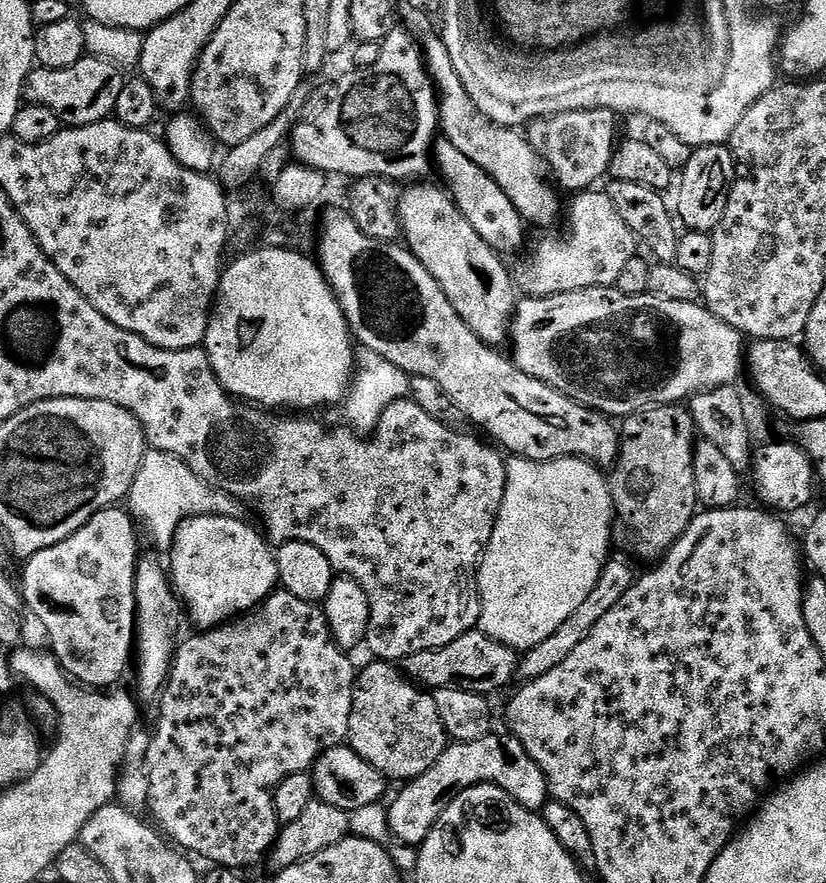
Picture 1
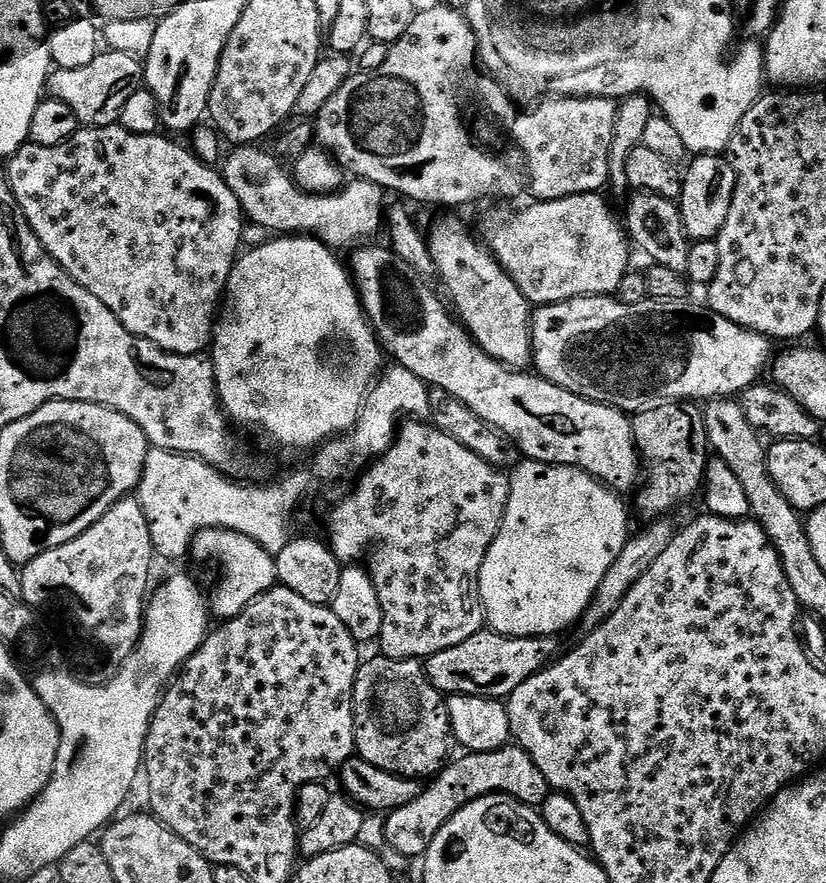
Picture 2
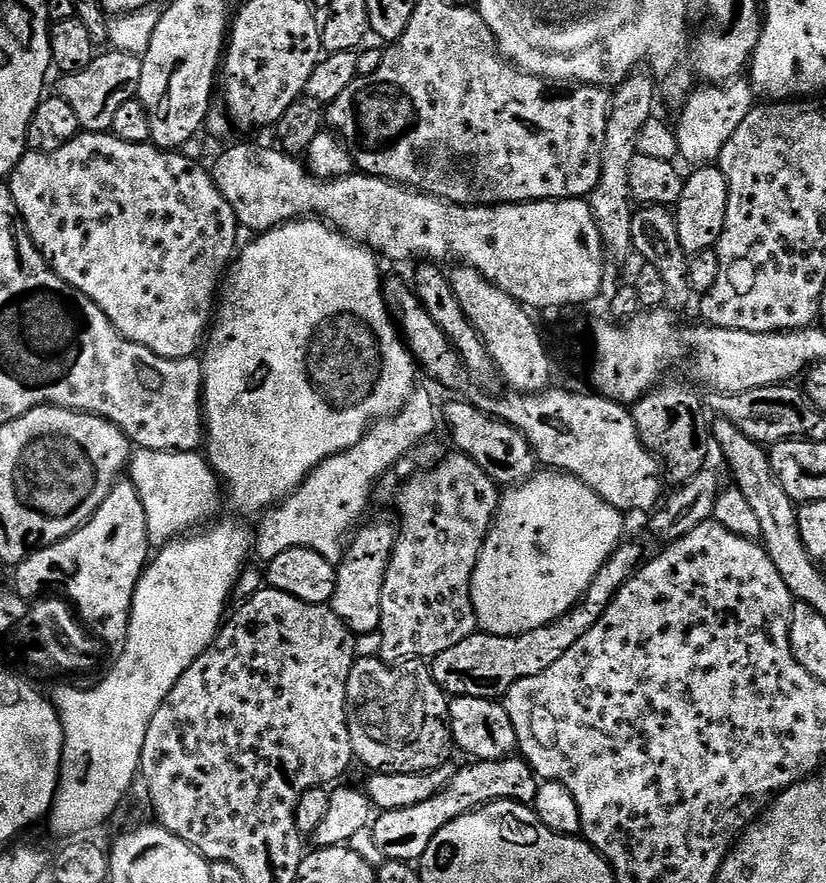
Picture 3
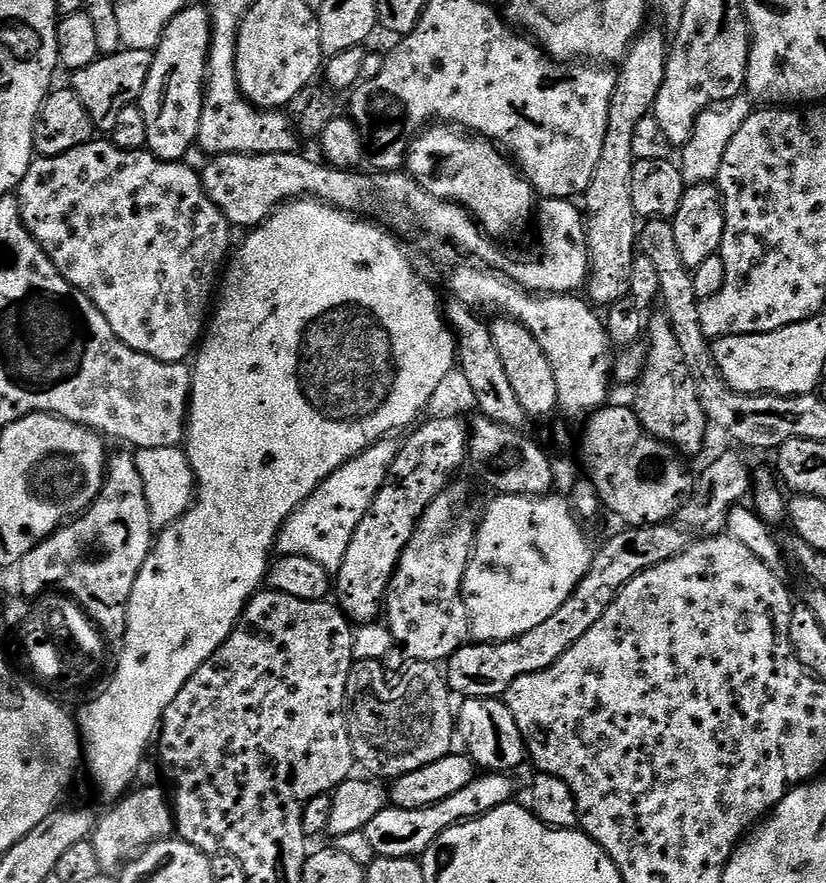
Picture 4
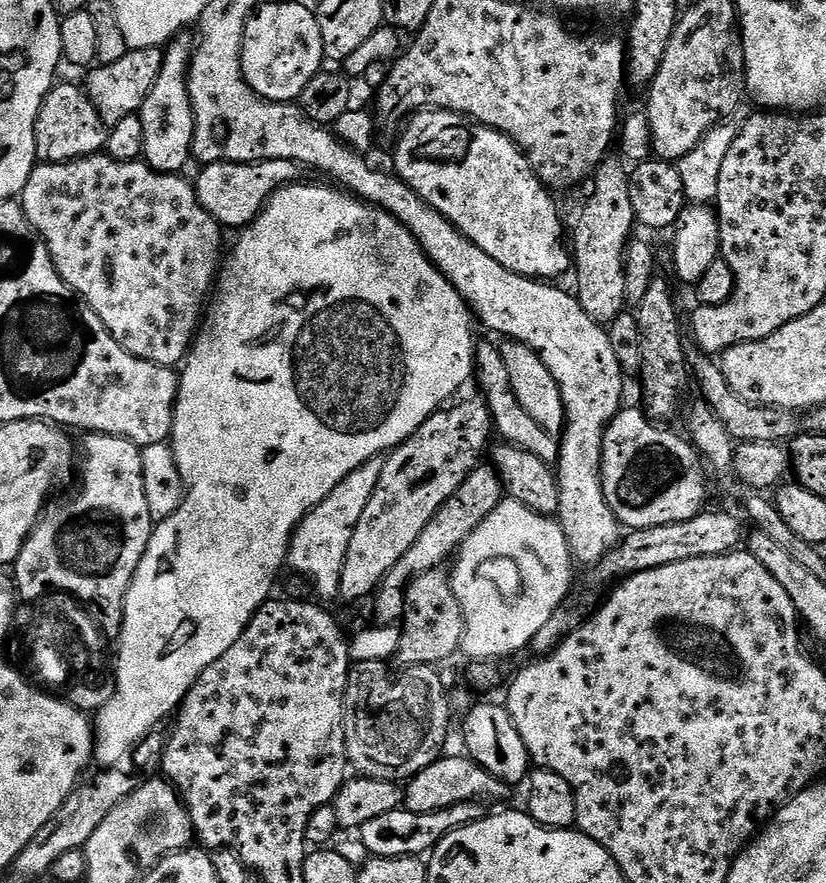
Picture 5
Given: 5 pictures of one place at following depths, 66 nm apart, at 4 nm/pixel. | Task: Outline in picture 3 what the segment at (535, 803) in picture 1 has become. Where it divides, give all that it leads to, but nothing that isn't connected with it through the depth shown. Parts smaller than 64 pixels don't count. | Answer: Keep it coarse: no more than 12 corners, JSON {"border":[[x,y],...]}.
{"border":[[519,755],[468,762],[418,806],[370,825],[385,861],[419,861],[442,826],[494,800],[530,806]]}

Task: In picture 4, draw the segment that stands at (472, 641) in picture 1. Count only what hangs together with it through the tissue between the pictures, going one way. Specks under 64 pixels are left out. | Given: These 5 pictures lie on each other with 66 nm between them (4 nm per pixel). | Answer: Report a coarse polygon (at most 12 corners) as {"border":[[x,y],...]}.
{"border":[[672,522],[624,526],[519,640],[469,642],[449,689],[491,700],[554,666],[620,591],[686,551]]}

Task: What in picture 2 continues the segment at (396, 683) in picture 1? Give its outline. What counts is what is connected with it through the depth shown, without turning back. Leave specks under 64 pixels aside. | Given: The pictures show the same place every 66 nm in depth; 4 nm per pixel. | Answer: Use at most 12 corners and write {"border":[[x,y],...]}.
{"border":[[365,659],[356,752],[431,778],[449,763],[448,706],[421,661]]}

